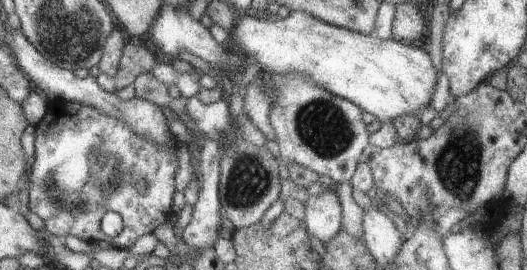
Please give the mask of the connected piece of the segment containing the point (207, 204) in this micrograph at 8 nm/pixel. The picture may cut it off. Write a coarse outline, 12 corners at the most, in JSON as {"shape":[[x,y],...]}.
{"shape":[[203,143],[198,201],[182,238],[190,250],[213,247],[222,224],[222,148]]}

